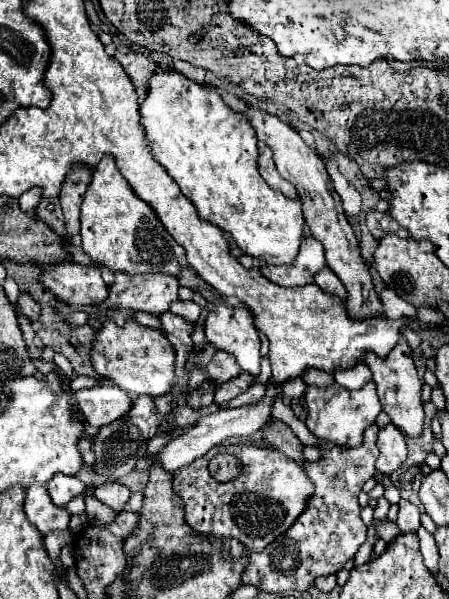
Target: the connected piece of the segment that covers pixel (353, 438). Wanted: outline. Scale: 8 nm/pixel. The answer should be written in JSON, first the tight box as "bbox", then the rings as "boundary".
{"bbox":[305,381,383,447],"boundary":[[[373,381],[355,391],[349,391],[337,383],[329,385],[325,389],[309,387],[305,393],[305,401],[309,405],[307,429],[321,441],[341,445],[341,447],[359,447],[363,443],[363,431],[375,423],[377,415],[383,409]]]}

